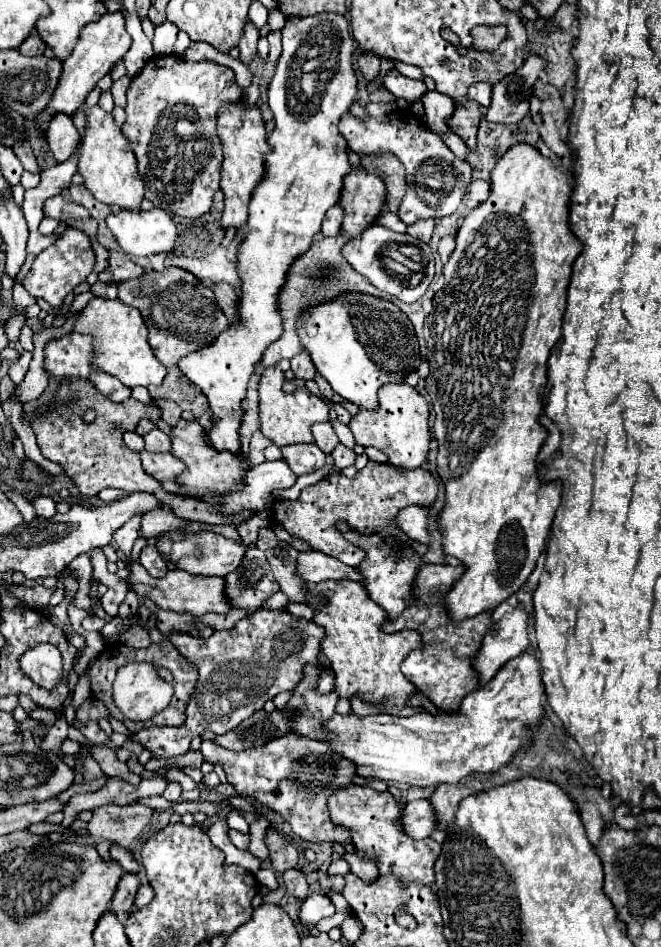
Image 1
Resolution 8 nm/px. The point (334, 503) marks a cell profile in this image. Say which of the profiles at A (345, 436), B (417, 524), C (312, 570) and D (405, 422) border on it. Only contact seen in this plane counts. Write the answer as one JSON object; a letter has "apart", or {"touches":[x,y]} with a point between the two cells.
{"A":"apart","B":{"touches":[408,506]},"C":{"touches":[335,558]},"D":{"touches":[402,467]}}

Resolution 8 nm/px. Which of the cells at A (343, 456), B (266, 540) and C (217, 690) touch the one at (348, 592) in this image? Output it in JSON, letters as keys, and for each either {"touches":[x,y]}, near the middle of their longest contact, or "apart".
{"A":"apart","B":{"touches":[318,593]},"C":{"touches":[324,631]}}

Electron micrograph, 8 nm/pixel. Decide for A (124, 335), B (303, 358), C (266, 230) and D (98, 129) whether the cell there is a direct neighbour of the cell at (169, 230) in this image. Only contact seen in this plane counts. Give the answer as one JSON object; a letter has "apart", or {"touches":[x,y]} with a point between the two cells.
{"A":"apart","B":"apart","C":"apart","D":{"touches":[131,209]}}

